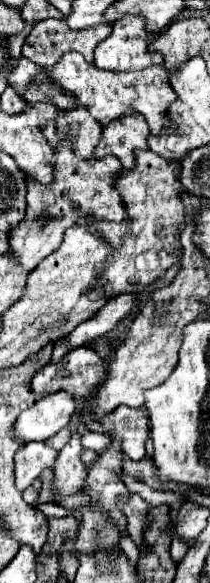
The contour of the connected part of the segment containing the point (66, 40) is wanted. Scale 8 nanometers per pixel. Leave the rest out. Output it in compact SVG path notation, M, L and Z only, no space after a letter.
M46 18L46 20L40 20L34 30L28 34L24 46L22 46L22 56L32 60L34 64L42 66L42 68L50 68L52 64L56 64L60 60L60 56L64 52L70 52L70 50L76 50L80 52L86 62L92 62L92 56L94 56L94 48L106 38L110 36L110 26L96 26L96 28L84 28L84 30L70 30L68 24L66 24L66 18Z

